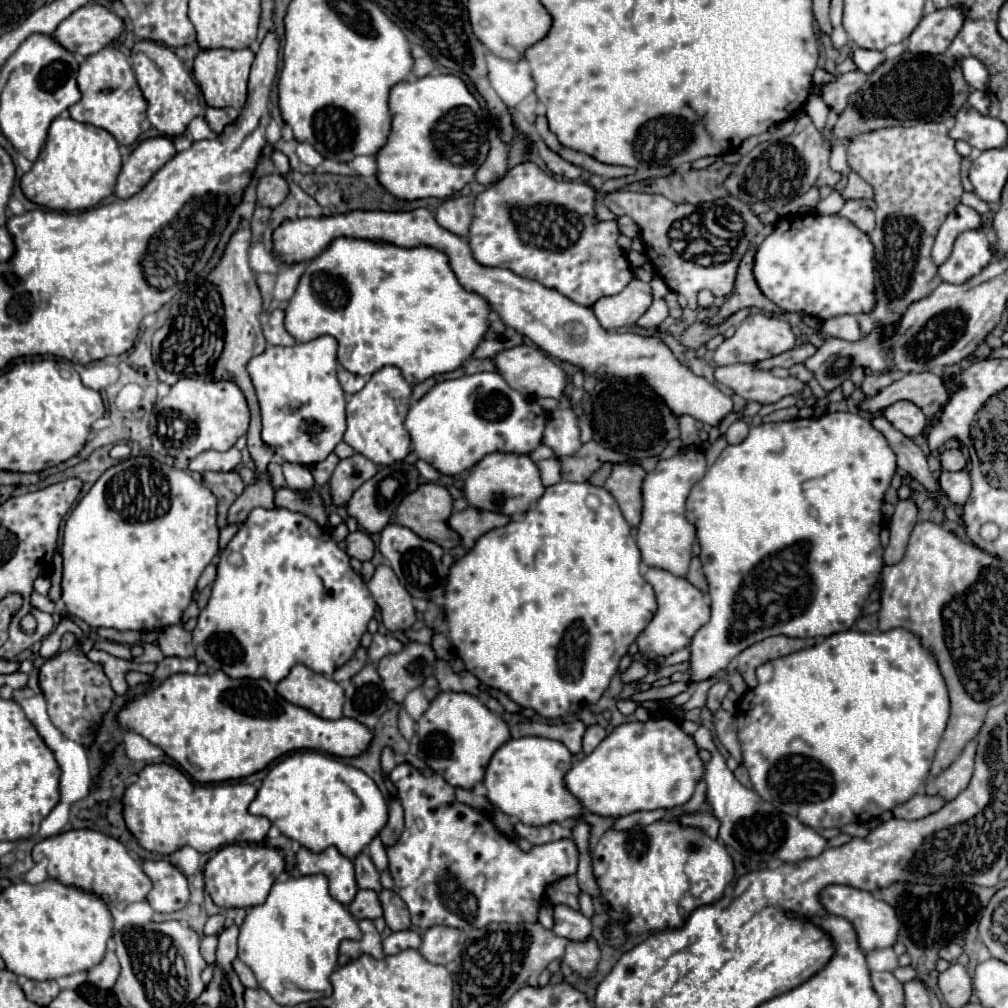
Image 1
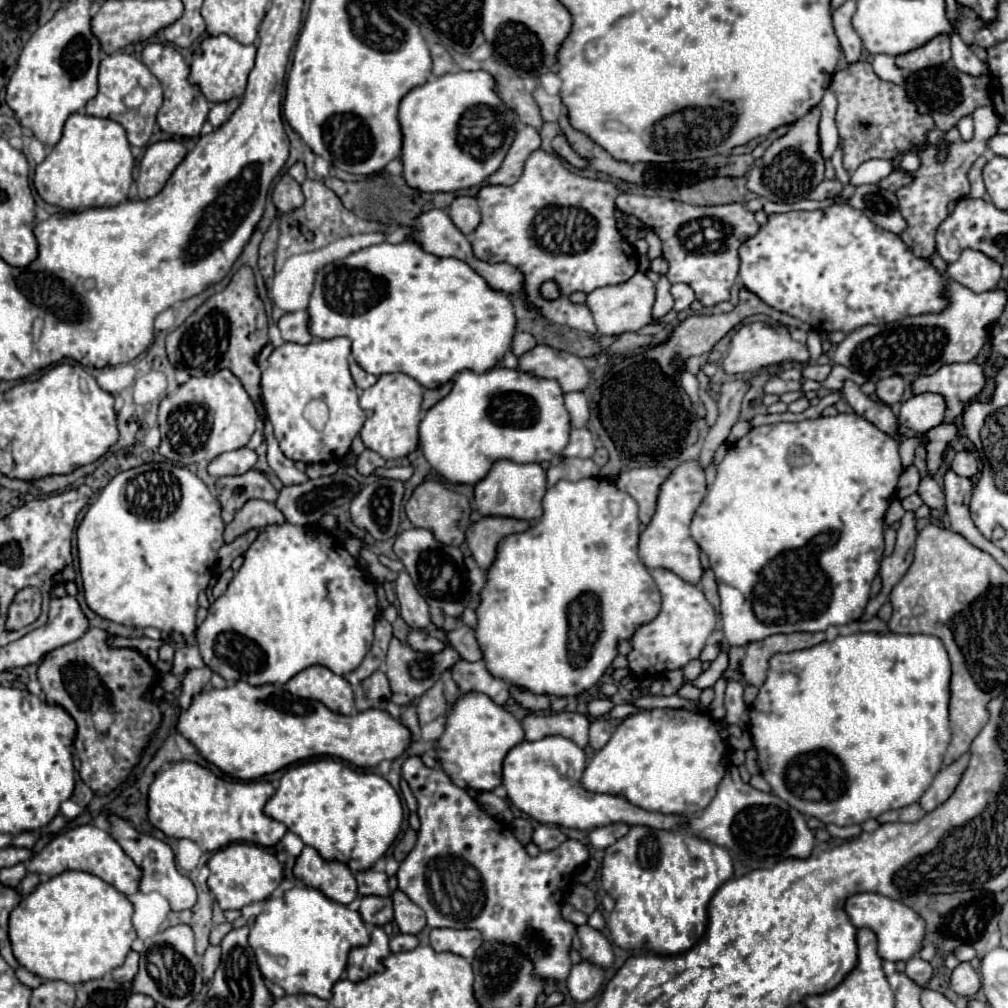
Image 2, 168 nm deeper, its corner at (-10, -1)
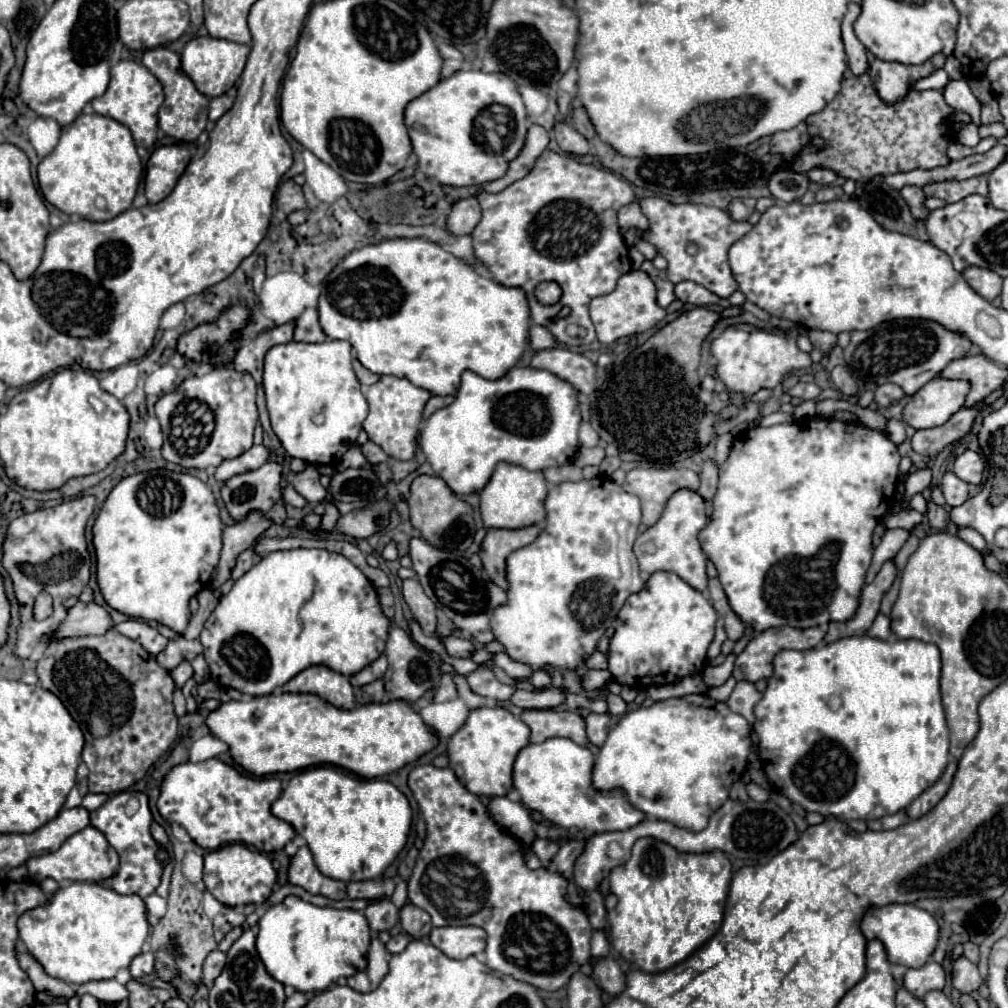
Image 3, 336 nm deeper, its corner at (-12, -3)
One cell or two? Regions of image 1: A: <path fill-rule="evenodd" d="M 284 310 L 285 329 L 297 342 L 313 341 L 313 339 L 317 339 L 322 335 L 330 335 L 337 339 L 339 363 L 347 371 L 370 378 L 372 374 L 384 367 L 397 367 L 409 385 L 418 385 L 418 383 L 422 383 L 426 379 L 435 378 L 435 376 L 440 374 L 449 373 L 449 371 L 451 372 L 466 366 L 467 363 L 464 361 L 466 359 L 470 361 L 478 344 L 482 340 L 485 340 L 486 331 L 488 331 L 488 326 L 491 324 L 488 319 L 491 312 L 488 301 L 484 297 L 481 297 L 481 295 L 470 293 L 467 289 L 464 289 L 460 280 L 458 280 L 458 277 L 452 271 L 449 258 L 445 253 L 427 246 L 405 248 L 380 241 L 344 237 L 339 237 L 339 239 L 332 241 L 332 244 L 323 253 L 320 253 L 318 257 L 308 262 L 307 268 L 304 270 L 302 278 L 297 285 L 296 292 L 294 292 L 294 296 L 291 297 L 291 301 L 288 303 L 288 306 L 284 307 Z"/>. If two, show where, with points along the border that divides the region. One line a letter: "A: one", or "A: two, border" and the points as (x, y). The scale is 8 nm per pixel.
A: one

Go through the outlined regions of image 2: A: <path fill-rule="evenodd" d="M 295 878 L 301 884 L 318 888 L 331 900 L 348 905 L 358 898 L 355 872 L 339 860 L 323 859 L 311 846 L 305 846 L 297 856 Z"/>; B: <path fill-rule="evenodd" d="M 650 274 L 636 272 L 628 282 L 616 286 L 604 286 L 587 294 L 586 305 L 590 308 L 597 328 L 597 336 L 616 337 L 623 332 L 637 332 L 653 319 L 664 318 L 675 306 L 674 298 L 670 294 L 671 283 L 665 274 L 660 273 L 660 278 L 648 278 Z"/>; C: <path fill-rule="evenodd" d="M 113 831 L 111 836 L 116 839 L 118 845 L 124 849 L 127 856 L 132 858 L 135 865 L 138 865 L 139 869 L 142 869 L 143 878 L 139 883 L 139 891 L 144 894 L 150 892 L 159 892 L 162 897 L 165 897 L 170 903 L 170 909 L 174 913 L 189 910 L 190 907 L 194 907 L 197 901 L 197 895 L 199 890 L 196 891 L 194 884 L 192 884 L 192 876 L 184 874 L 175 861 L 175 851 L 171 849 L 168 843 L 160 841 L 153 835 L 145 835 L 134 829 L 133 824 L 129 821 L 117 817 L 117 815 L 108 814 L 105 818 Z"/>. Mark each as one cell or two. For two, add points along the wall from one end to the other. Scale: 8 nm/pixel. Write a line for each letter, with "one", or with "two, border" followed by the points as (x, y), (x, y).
A: one
B: two, border (655, 280), (655, 295), (651, 309), (652, 319)
C: one

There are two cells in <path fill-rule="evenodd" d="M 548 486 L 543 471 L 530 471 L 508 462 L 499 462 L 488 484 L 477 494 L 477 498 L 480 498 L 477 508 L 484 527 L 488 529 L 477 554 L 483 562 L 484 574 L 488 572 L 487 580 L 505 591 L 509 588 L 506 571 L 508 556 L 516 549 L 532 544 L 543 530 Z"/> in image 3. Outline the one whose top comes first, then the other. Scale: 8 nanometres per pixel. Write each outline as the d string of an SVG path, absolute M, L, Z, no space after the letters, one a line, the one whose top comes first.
M499 462L488 484L485 484L482 491L477 494L477 498L480 498L477 508L481 513L484 527L518 530L533 524L544 524L547 515L545 501L548 486L543 471L530 471L508 462Z
M539 524L518 530L488 529L477 553L483 562L484 574L488 572L487 580L507 591L509 588L506 571L508 556L511 556L516 549L532 544L542 530L543 527Z

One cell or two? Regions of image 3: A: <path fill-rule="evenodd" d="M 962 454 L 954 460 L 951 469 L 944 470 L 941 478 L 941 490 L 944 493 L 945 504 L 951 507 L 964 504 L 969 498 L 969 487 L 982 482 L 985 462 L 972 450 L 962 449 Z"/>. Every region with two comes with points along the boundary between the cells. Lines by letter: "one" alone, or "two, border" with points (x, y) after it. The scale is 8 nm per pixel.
A: two, border (950, 469), (960, 478), (969, 486)

